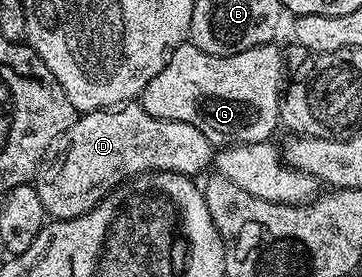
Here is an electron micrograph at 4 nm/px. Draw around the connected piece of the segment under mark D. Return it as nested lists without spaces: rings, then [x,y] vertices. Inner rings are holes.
[[[139,104],[89,110],[81,113],[76,122],[46,148],[36,169],[34,185],[49,219],[77,218],[90,212],[105,194],[137,174],[165,170],[189,176],[203,175],[212,166],[213,153],[212,143],[194,124],[155,118]]]

